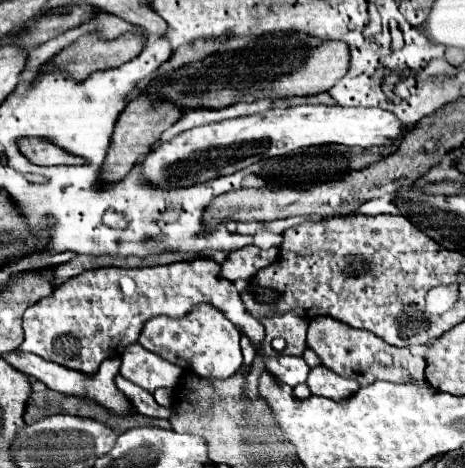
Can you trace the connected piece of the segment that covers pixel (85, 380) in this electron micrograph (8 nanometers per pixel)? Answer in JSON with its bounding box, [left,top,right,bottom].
[3,352,133,414]

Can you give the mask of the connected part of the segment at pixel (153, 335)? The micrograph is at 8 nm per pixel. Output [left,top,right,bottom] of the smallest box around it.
[139,304,241,380]

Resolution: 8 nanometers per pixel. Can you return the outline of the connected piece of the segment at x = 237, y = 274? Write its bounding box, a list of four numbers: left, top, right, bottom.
[221,246,279,282]

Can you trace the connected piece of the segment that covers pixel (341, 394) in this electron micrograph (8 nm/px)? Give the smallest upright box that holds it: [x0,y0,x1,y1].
[307,366,359,400]

